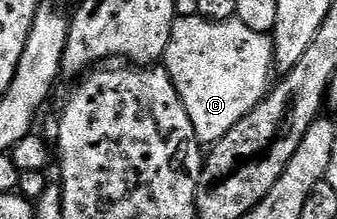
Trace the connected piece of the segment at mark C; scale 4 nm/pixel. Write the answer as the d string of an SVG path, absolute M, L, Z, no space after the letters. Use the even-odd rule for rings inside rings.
M175 16L164 68L192 119L199 142L209 147L222 137L248 111L252 111L272 88L270 72L275 72L274 42L260 31L244 27L237 19L233 21L209 21L203 17Z

